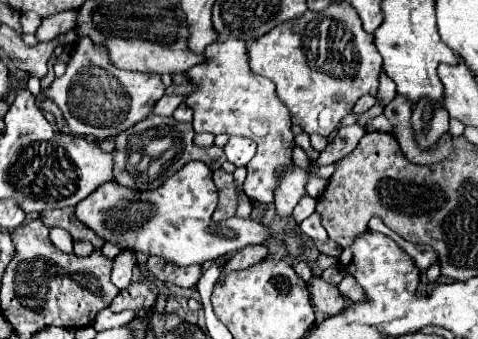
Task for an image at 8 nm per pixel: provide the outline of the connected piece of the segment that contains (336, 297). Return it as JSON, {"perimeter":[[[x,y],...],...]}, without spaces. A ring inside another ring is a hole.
{"perimeter":[[[315,278],[309,286],[313,306],[325,316],[337,316],[343,310],[343,296],[335,284],[329,284],[323,278]]]}

